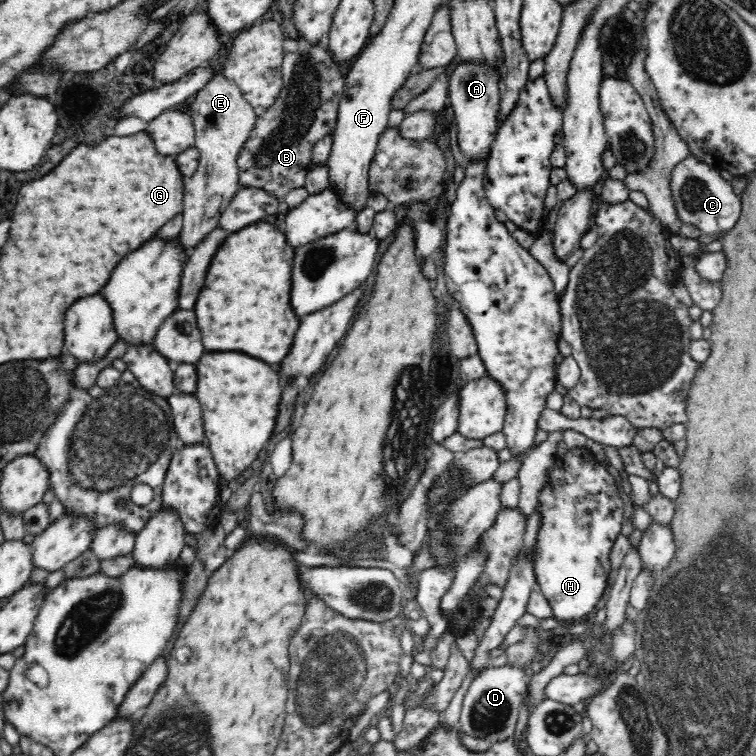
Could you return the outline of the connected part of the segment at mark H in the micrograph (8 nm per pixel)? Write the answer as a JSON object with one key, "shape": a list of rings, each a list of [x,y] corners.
{"shape":[[[585,446],[568,447],[568,452],[555,458],[536,504],[540,526],[536,534],[533,570],[537,581],[536,587],[550,603],[554,618],[558,622],[569,624],[588,619],[593,615],[600,598],[604,596],[611,572],[610,550],[624,523],[623,506],[614,478],[606,467],[597,463]]]}

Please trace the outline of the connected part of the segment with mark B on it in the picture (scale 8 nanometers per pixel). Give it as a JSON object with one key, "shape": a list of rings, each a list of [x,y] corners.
{"shape":[[[303,39],[298,44],[298,52],[284,56],[281,66],[284,74],[282,92],[275,104],[257,118],[249,140],[236,158],[238,188],[268,191],[280,203],[291,190],[305,185],[314,144],[322,136],[334,132],[345,88],[344,74],[340,72],[340,66],[336,65],[326,43],[312,46]]]}

